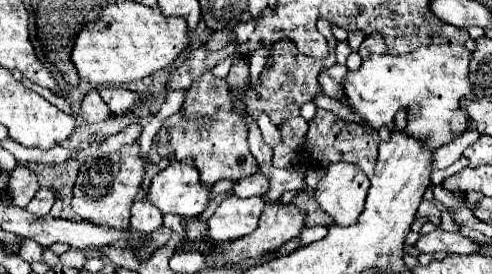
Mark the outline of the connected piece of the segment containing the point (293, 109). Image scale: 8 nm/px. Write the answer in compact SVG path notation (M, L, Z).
M319 19L317 29L319 29L321 35L325 35L325 39L329 43L329 57L327 59L313 59L313 57L301 55L289 39L283 39L283 41L273 45L273 53L269 55L269 59L265 63L265 69L261 71L261 83L259 85L249 85L249 89L245 91L245 103L257 103L257 117L261 113L265 113L265 115L271 117L271 123L281 127L281 123L285 123L287 119L297 117L301 113L303 103L313 101L317 95L323 93L317 77L319 77L321 69L331 67L337 61L335 59L337 41L331 33L331 23L327 19Z

